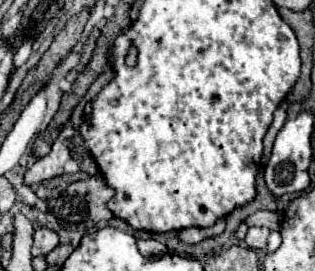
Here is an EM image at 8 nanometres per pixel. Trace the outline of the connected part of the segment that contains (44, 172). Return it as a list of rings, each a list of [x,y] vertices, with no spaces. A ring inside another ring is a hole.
[[[64,126],[64,130],[60,132],[60,136],[54,140],[50,154],[42,156],[40,160],[36,160],[24,174],[24,184],[26,186],[38,186],[44,180],[56,178],[60,174],[64,174],[64,164],[70,158],[68,146],[70,146],[70,138],[74,134],[72,126]]]

